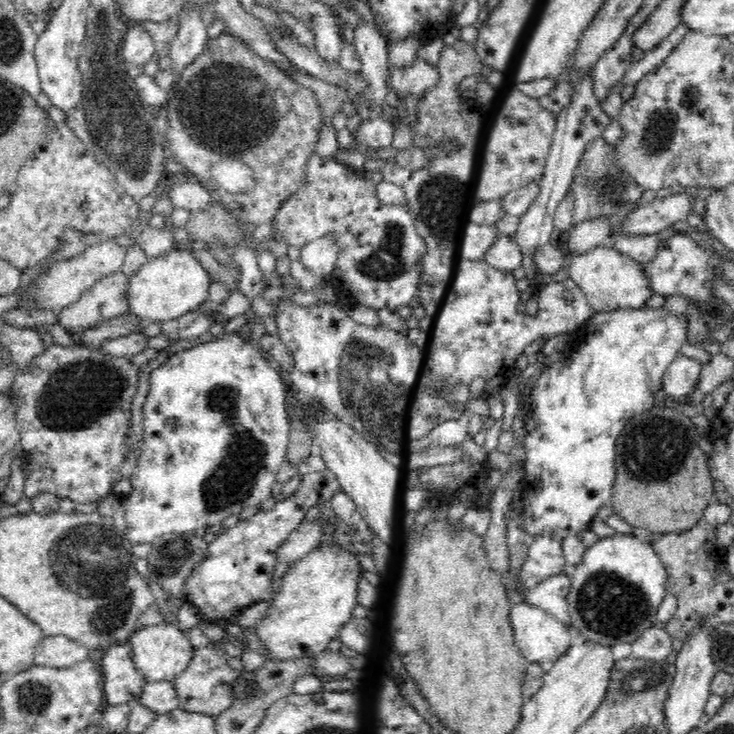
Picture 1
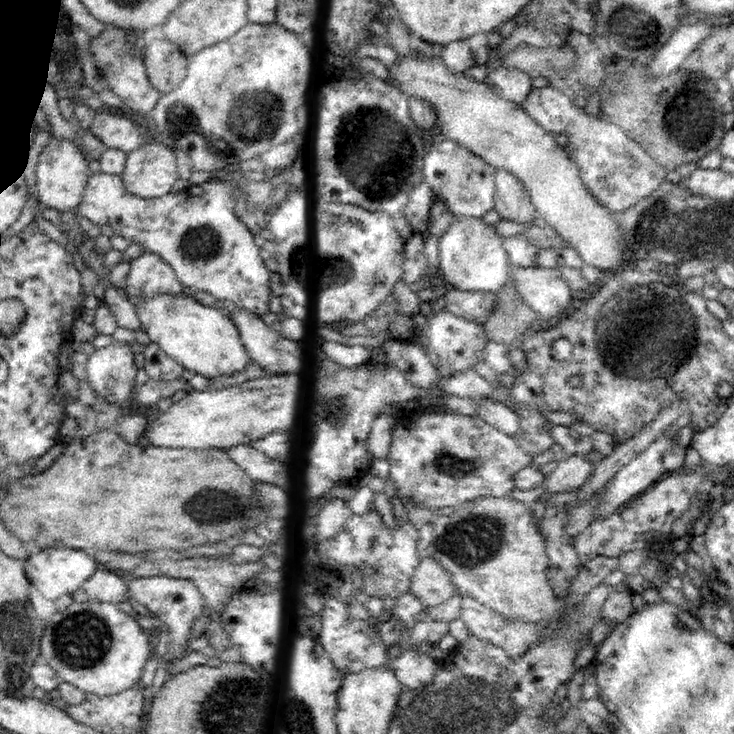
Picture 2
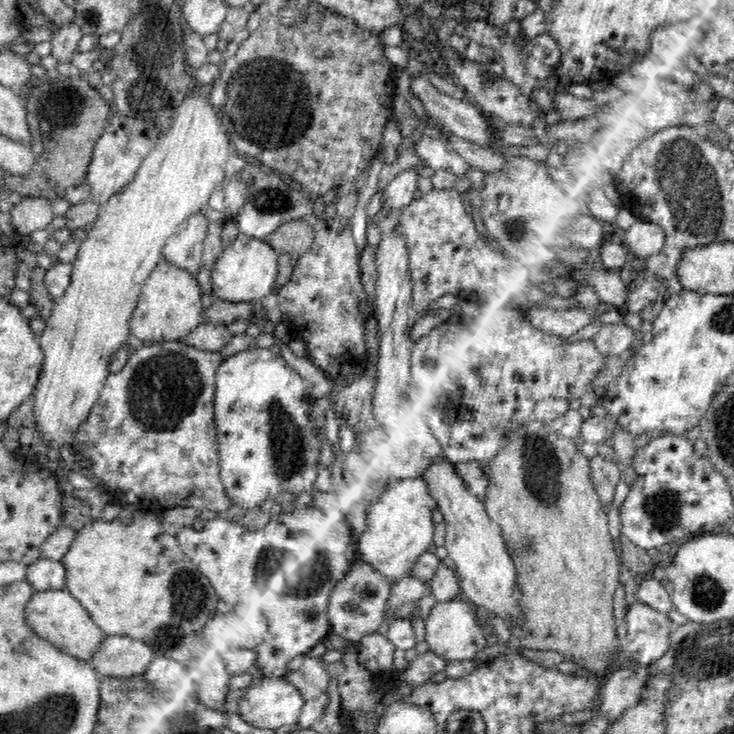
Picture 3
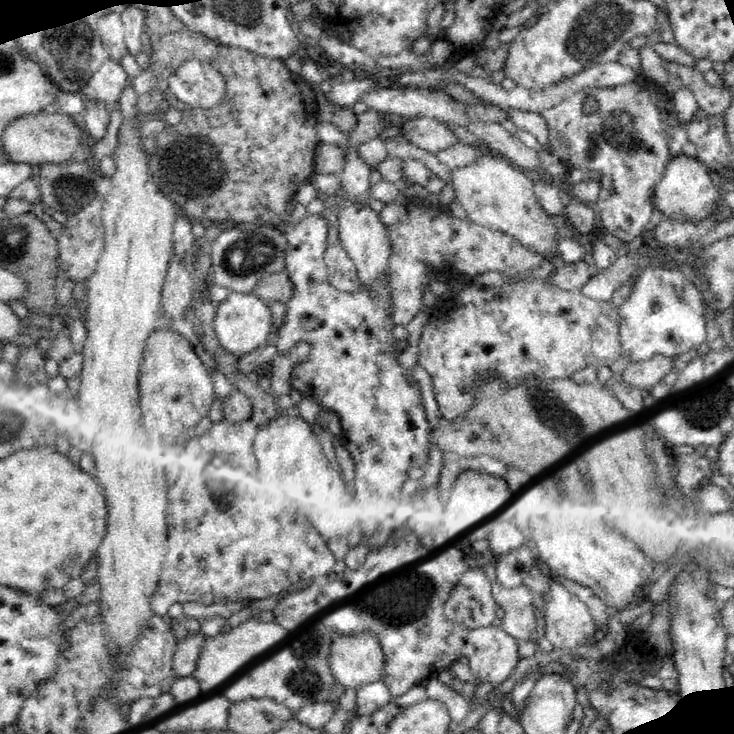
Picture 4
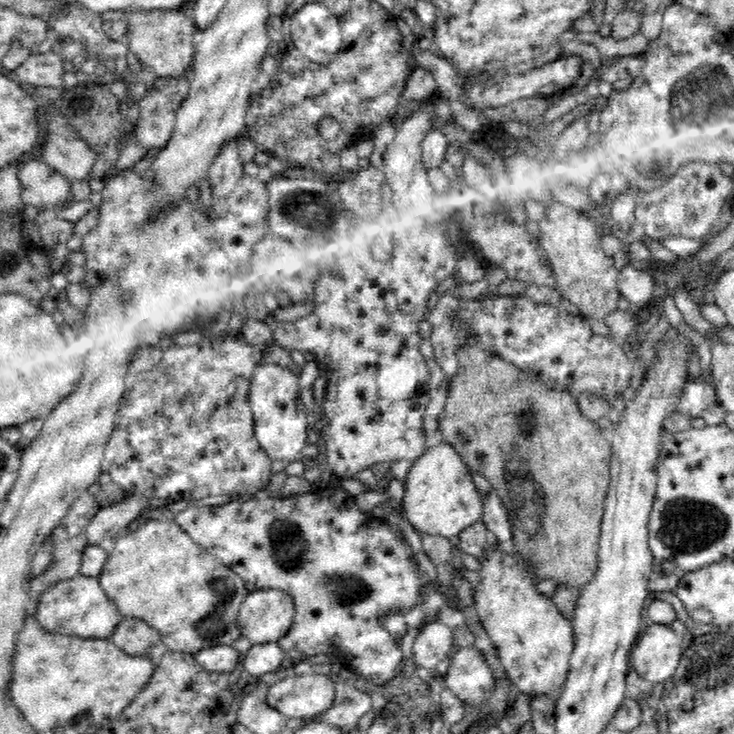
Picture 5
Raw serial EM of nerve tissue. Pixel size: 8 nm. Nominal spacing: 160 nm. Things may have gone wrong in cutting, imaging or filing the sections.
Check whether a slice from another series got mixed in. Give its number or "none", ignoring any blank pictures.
none

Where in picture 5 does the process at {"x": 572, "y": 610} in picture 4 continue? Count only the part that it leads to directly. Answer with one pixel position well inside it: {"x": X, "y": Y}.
{"x": 470, "y": 679}

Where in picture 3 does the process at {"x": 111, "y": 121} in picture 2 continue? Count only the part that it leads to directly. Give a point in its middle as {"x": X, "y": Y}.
{"x": 216, "y": 684}

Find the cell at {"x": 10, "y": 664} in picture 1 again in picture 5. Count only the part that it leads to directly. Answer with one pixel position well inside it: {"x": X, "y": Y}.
{"x": 78, "y": 608}

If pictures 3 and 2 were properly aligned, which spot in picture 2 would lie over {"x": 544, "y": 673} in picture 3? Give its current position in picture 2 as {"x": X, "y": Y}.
{"x": 33, "y": 466}

